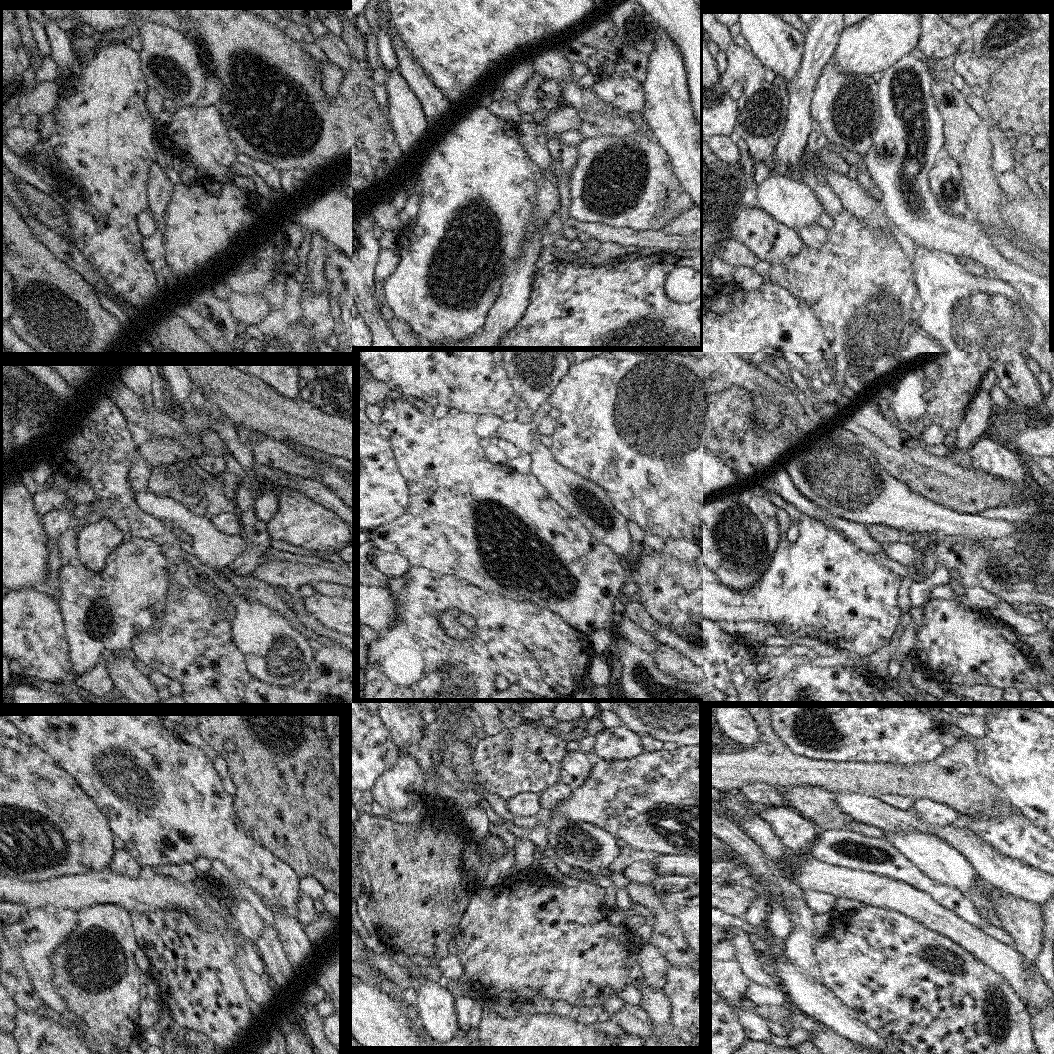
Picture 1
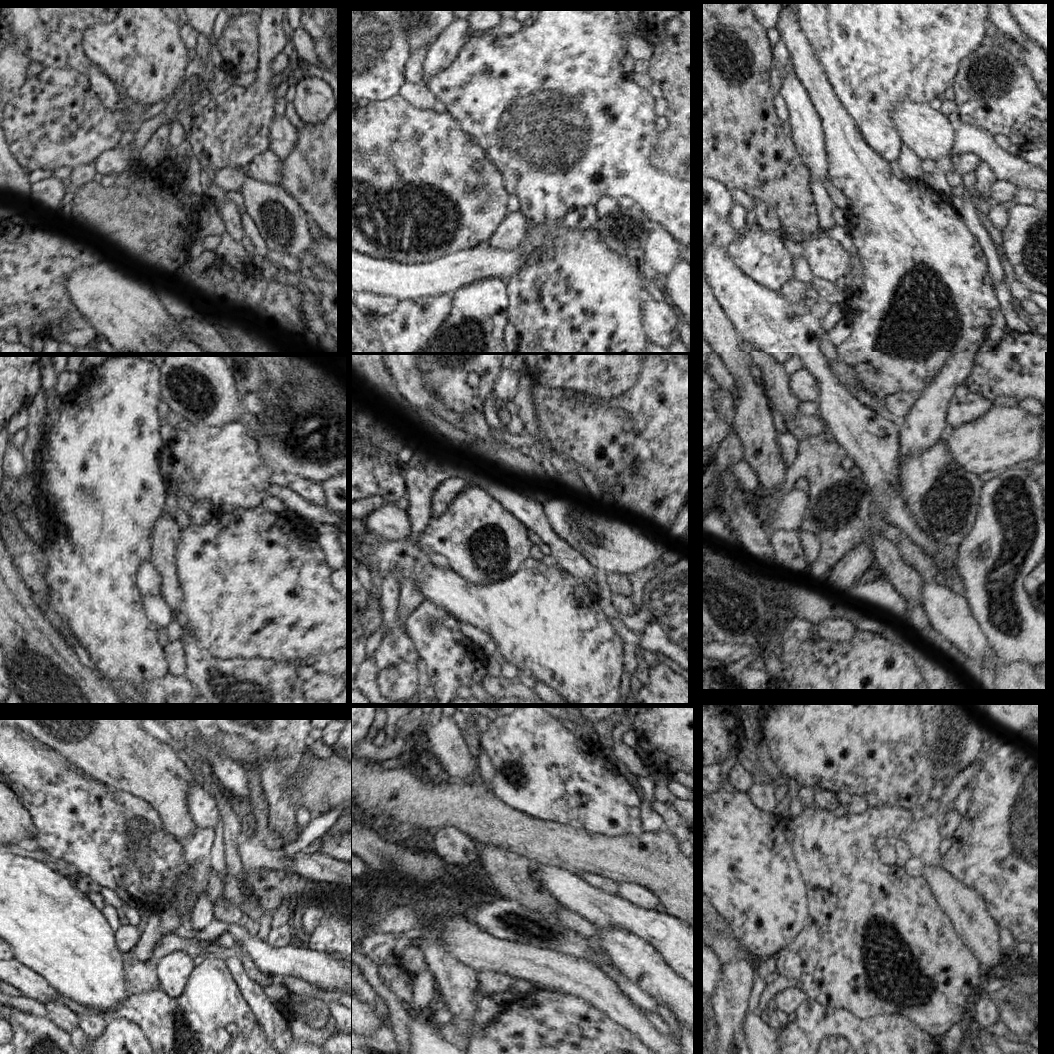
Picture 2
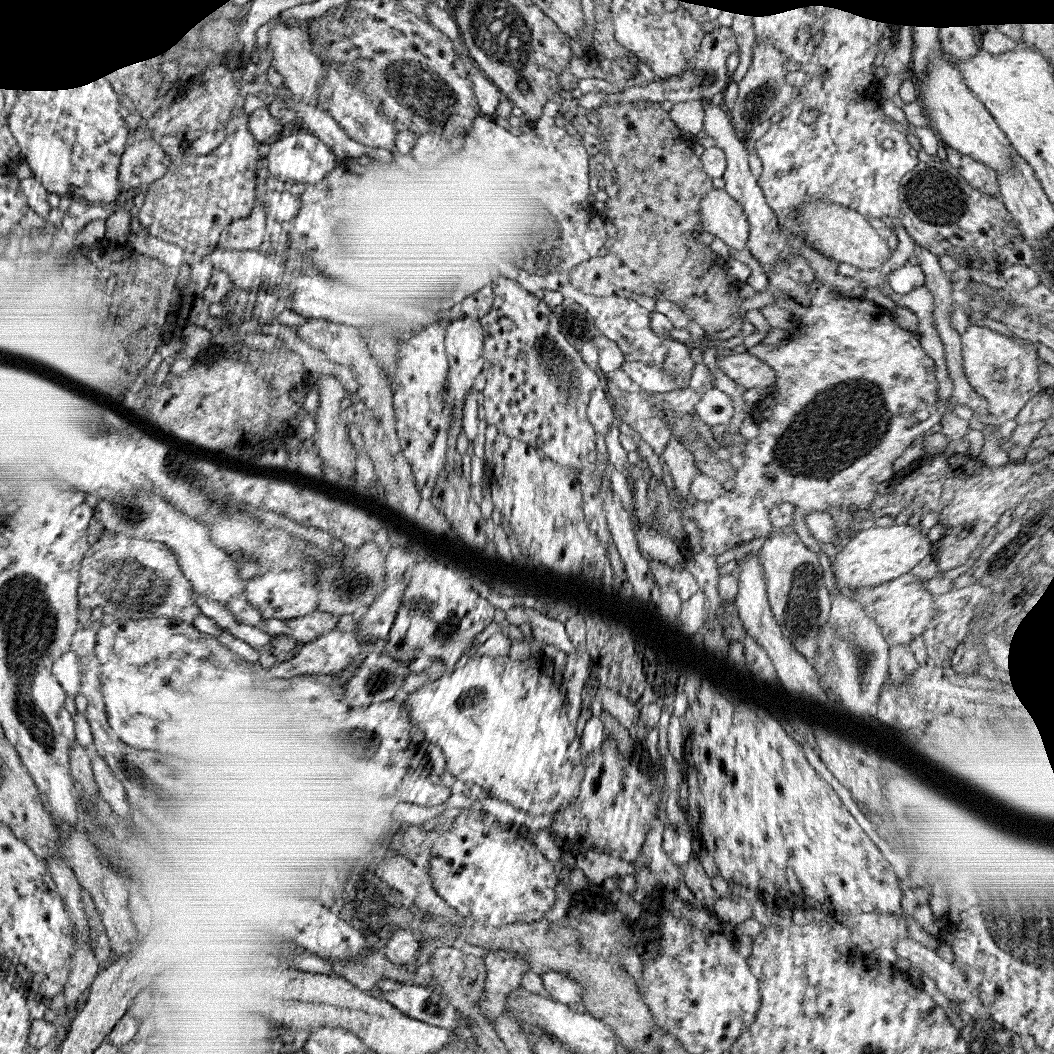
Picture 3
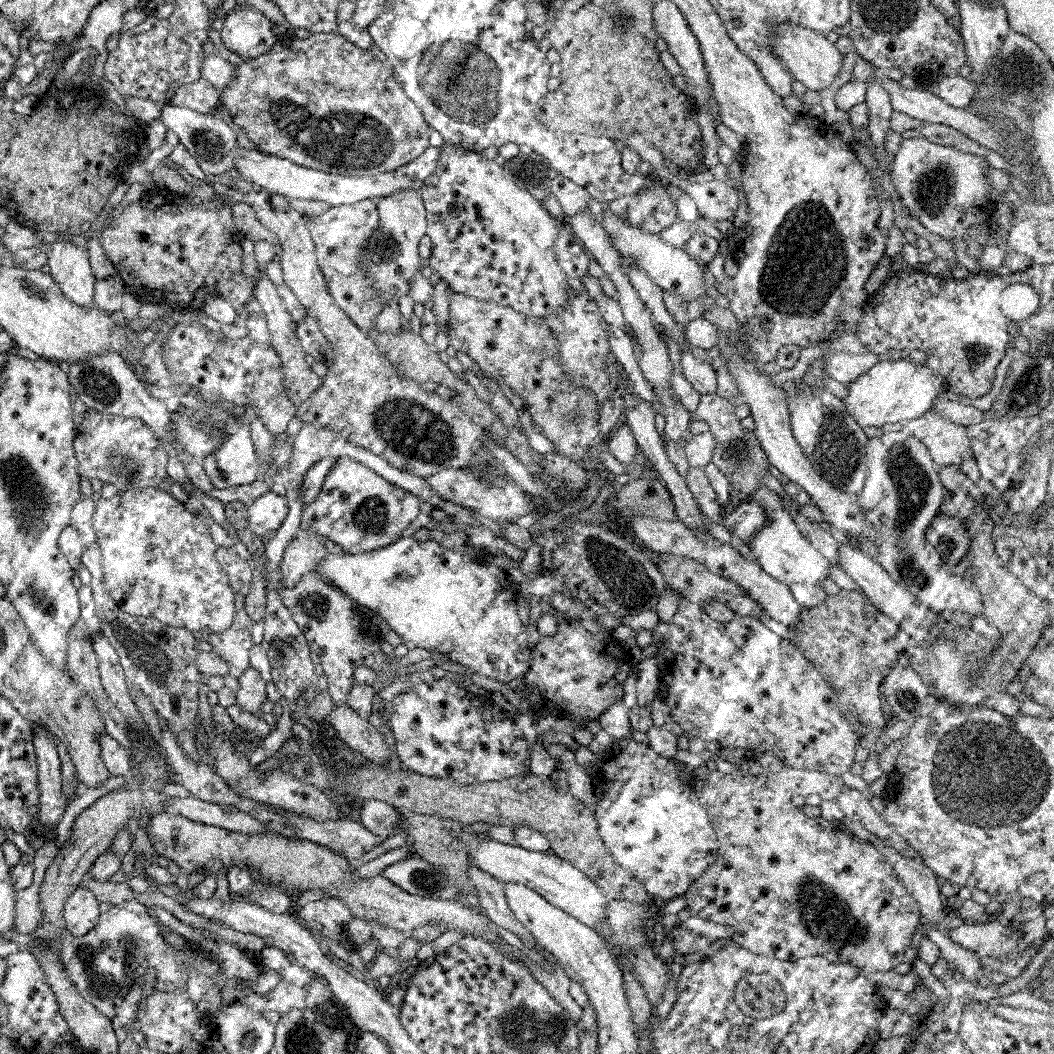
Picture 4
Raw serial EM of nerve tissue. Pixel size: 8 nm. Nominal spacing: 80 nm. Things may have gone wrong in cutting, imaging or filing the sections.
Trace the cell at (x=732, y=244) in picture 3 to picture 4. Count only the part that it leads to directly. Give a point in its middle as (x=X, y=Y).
(x=672, y=27)

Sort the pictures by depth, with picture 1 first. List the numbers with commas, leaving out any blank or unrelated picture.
1, 2, 4, 3

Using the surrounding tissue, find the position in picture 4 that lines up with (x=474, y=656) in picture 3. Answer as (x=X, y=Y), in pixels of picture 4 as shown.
(x=405, y=540)

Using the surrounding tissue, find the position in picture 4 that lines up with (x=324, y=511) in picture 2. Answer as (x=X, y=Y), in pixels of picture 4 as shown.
(x=205, y=491)

